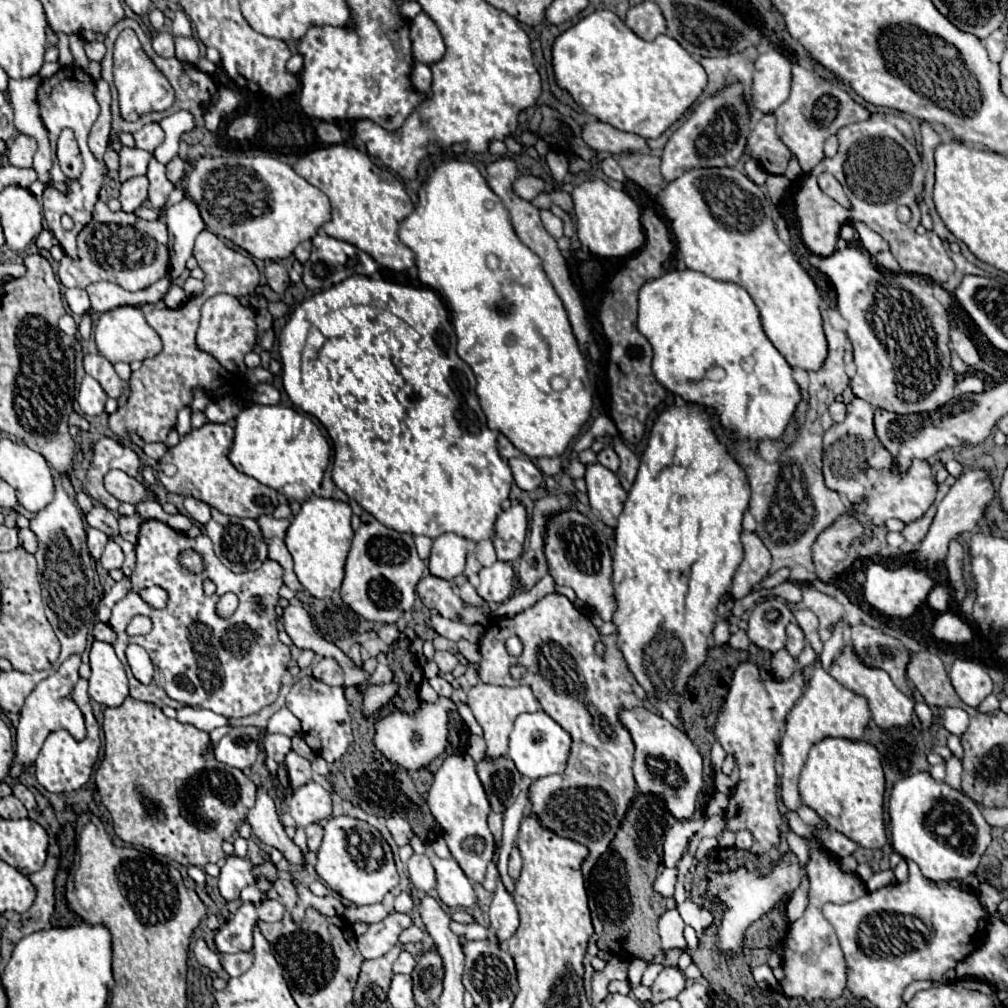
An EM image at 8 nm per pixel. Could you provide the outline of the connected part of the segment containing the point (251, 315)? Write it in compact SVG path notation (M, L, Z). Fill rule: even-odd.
M214 295L202 305L202 319L196 331L196 345L204 353L210 353L222 367L232 373L244 371L244 355L256 345L256 311L244 307L232 295Z

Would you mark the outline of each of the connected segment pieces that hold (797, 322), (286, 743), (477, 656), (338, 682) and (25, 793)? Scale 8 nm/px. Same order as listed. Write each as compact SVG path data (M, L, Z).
M734 167L720 169L690 169L674 183L668 183L662 193L656 195L660 213L668 219L670 231L678 245L678 255L688 269L700 271L712 279L728 281L744 287L760 309L762 327L768 339L778 347L792 367L814 371L820 369L828 355L828 343L820 317L820 291L810 275L796 261L790 247L776 235L770 205L758 185L754 185L742 171Z
M266 733L266 737L264 737L264 749L266 749L268 757L272 757L276 763L284 763L286 753L292 751L292 747L290 747L290 737Z
M461 639L457 643L459 651L471 662L479 664L481 661L481 654L479 645L472 644L465 639Z
M324 657L314 665L314 677L330 687L342 687L344 685L344 677L342 677L342 667L338 665L338 661L334 661L332 657Z
M16 783L12 791L26 805L26 809L34 809L36 807L36 799L34 799L34 795L32 795L32 791L28 787L24 787L22 783Z

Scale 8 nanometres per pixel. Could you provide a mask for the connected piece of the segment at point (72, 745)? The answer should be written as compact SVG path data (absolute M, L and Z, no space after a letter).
M80 679L74 687L74 701L78 703L78 707L82 709L84 717L86 717L86 725L88 725L88 737L84 741L74 741L70 733L66 731L56 731L50 733L48 739L44 741L40 755L36 759L36 777L38 783L48 789L50 793L66 793L66 791L76 791L80 787L84 787L92 775L94 763L98 759L98 751L100 751L100 735L98 735L98 723L92 715L92 707L90 707L90 697L88 697L88 681Z

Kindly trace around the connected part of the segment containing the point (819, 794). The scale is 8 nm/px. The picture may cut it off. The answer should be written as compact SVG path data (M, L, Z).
M834 737L822 739L810 749L800 773L802 801L812 807L832 829L868 849L880 849L886 845L884 791L886 783L880 753L866 741Z

